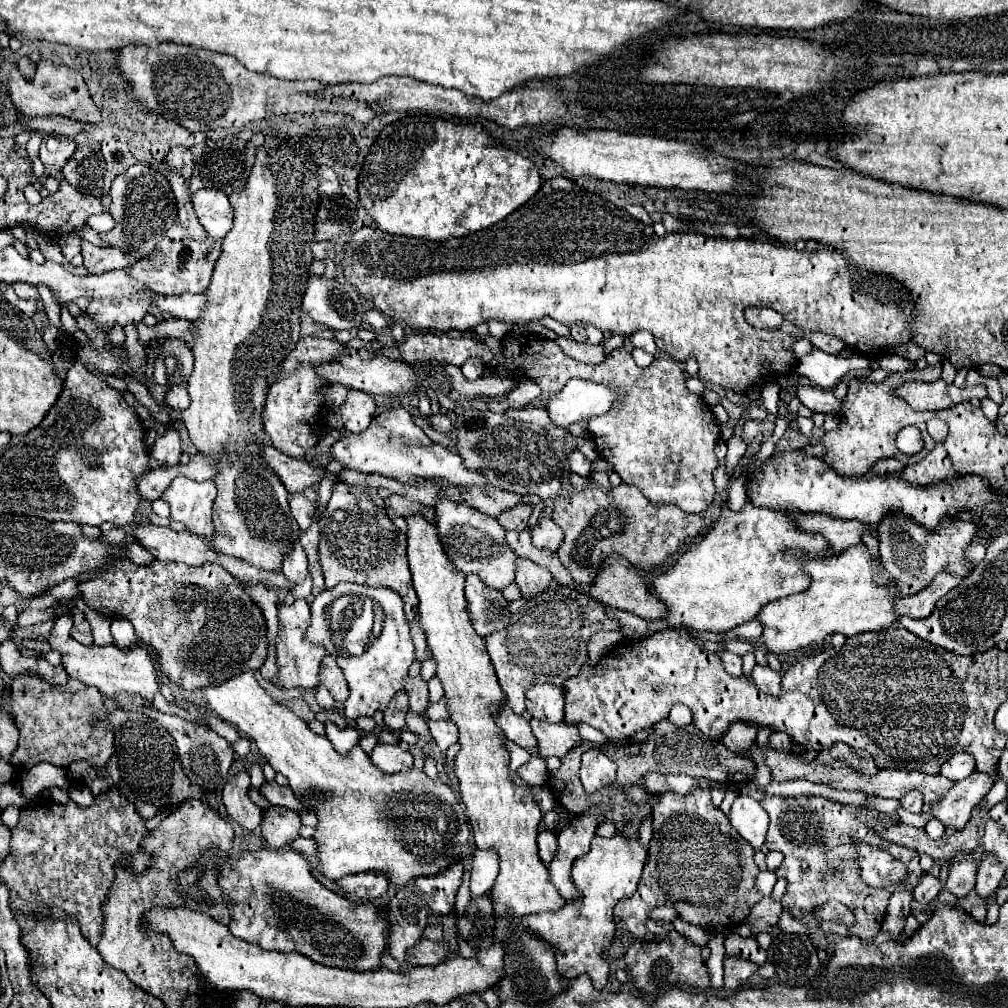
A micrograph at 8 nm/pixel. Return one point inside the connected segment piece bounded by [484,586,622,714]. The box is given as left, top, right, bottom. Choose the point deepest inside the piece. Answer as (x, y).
(546, 639)

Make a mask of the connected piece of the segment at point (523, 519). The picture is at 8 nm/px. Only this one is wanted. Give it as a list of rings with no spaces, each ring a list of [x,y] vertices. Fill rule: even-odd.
[[[516,504],[506,512],[500,512],[496,518],[504,530],[528,530],[528,520],[532,514],[532,504]]]

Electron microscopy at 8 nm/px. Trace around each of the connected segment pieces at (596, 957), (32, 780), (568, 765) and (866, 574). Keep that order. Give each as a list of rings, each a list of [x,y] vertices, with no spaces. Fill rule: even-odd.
[[[614,834],[612,838],[594,836],[590,852],[578,858],[572,866],[572,880],[580,892],[580,898],[574,904],[566,904],[558,912],[532,914],[522,920],[530,932],[554,944],[558,972],[564,978],[574,980],[582,974],[588,974],[592,978],[594,988],[602,990],[606,986],[610,970],[600,956],[612,944],[614,938],[616,926],[614,926],[612,910],[616,902],[630,898],[636,892],[646,862],[646,854],[648,854],[646,848],[636,838],[624,838],[622,834]],[[560,932],[568,932],[568,934],[560,934]]]
[[[42,762],[42,764],[28,768],[22,774],[22,782],[24,782],[24,790],[22,790],[24,798],[34,800],[46,788],[52,788],[52,786],[68,788],[70,786],[70,772],[64,768],[58,768],[54,764]]]
[[[580,742],[574,746],[566,756],[562,756],[562,766],[548,776],[548,784],[554,792],[554,796],[560,800],[560,806],[566,808],[570,814],[580,814],[588,810],[592,804],[598,804],[598,800],[604,796],[604,790],[594,792],[592,800],[590,794],[584,790],[584,786],[578,780],[578,770],[580,770],[580,756],[592,748],[594,744],[590,742]]]
[[[866,544],[852,546],[840,556],[824,562],[812,560],[808,562],[806,572],[812,578],[808,590],[770,602],[758,614],[758,620],[764,626],[762,638],[770,652],[786,654],[814,642],[822,642],[826,636],[836,633],[854,636],[870,630],[884,630],[898,620],[898,614],[894,612],[894,604],[900,600],[900,596],[894,596],[898,584],[886,572],[880,558],[868,552]],[[878,572],[888,576],[886,584],[878,584],[874,580]]]

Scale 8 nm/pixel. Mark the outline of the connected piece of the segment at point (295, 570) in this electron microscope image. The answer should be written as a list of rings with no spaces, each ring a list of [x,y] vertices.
[[[294,544],[290,548],[290,552],[286,552],[286,558],[282,562],[282,574],[292,582],[292,584],[300,584],[306,574],[308,574],[308,558],[306,552],[302,548],[302,544]]]

